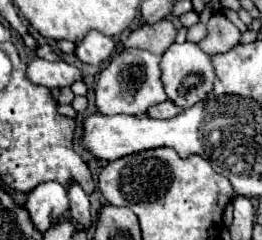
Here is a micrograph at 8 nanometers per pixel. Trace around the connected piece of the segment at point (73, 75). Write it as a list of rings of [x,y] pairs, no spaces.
[[[39,57],[29,61],[25,75],[35,85],[43,85],[43,87],[49,87],[49,89],[53,89],[53,87],[69,87],[75,81],[83,79],[81,71],[75,65],[65,63],[65,61],[51,63],[51,61],[45,61],[45,59],[39,59]]]

